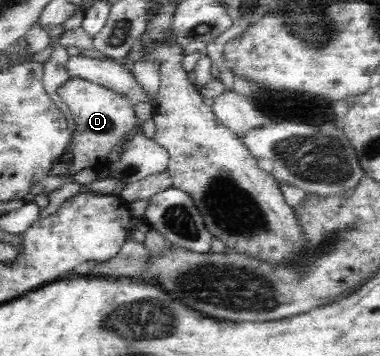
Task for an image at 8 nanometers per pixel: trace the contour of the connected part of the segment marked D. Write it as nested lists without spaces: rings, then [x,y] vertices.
[[[70,79],[57,90],[59,98],[69,108],[73,122],[75,122],[75,132],[70,134],[66,147],[62,154],[69,154],[71,160],[65,164],[61,157],[52,160],[48,166],[47,175],[55,178],[69,178],[75,176],[85,168],[101,169],[108,165],[107,156],[110,154],[113,146],[121,140],[124,134],[135,128],[137,124],[134,106],[129,99],[119,97],[108,88],[87,83],[87,80]]]

